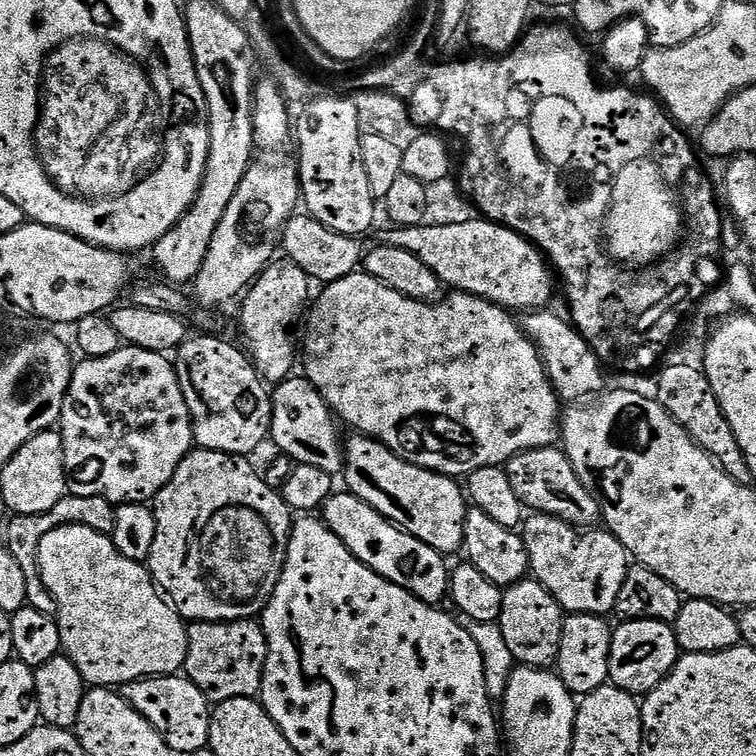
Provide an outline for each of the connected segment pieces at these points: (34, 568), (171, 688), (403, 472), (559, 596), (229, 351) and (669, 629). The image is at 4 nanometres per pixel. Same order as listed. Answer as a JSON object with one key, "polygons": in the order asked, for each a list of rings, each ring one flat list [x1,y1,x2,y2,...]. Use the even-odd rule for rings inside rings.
{"polygons":[[[66,494,50,510,42,514,30,514,29,516,13,515,12,521,8,524,8,544,6,550,14,558,17,568,22,570,24,575,24,595,31,607,42,610,42,614,55,616,56,603,48,592,47,586,42,582,40,563,38,562,38,550,42,546,42,538,50,534,50,530,58,530,58,526,67,524,81,524,90,526,94,530,105,534,111,534,116,525,117,505,111,504,106,498,82,498]],[[187,675,147,676,144,680,135,680,123,685,122,695,126,702,130,702,130,706,134,706,134,710,138,710,138,714,142,714,142,718,150,722,150,726,154,726,154,730,158,730,158,734,167,742,173,753,200,752,208,748,208,735,212,721,210,702,205,698,204,691,194,686,194,682,188,679]],[[352,434,344,444,344,471,347,491,365,500,378,514,426,542,436,552,460,552,464,546,464,524,468,518,466,492,455,479,406,462,384,444,363,434]],[[532,514,523,521,522,535,531,575,560,603,565,613,607,617,615,613,618,594,630,567,628,551,607,530,577,530,556,516]],[[196,334,180,345,178,371,184,397,192,415,192,434,200,448,215,452,228,452,231,456,247,457,263,440,269,439,272,430,272,397,256,365,245,353,232,344,219,340,216,334]],[[625,620,617,625,612,633,608,675,617,688,643,697,672,673,682,655,675,627,662,620]]]}

